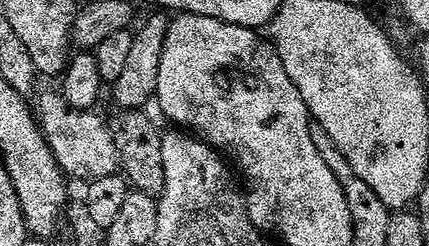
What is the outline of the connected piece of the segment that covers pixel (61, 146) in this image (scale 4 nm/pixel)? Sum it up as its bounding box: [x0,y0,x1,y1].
[36,89,120,179]

